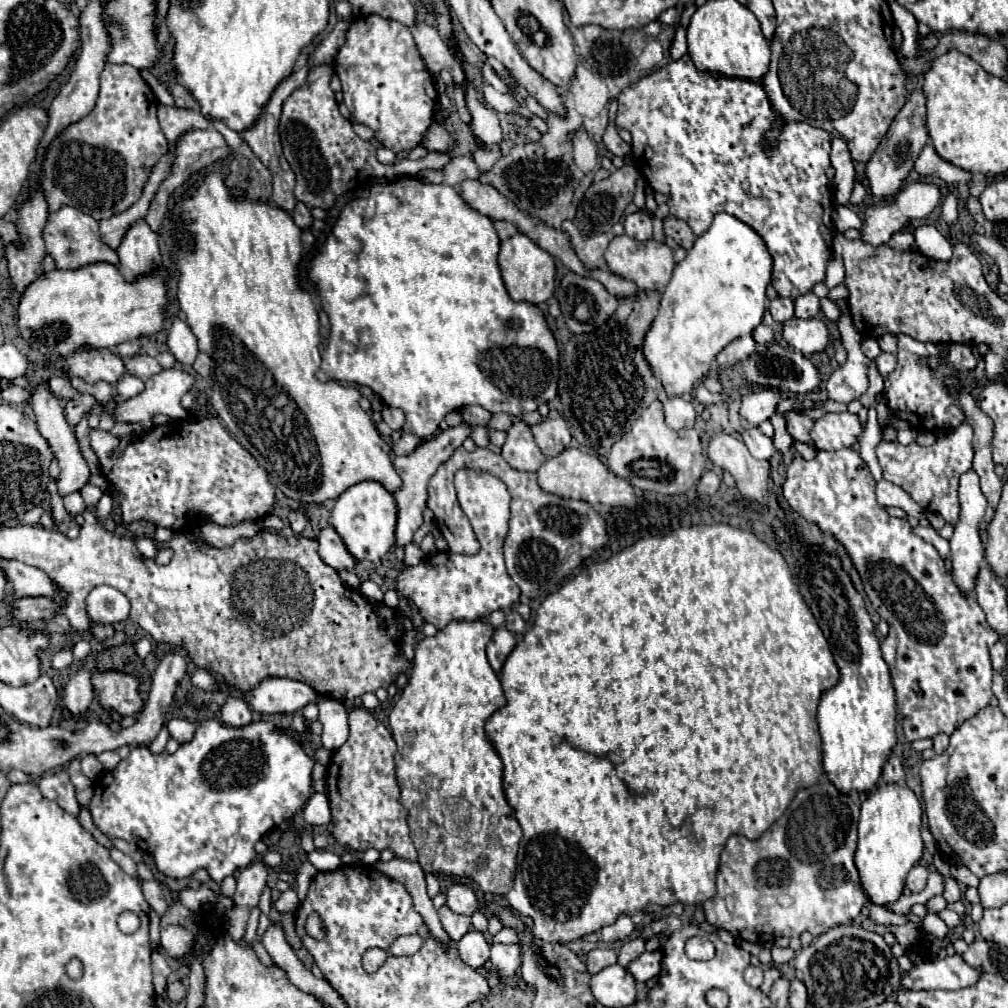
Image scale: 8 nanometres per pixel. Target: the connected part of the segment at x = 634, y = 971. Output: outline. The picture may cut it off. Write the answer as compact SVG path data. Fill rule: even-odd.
M643 952L633 964L629 964L625 970L637 980L637 982L647 982L653 976L659 974L661 968L661 952Z

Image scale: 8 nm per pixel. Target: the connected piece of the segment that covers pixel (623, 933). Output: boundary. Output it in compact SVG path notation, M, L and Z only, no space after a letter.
M621 914L613 924L605 926L599 930L603 942L615 942L615 940L625 940L631 932L635 930L635 924L627 914Z

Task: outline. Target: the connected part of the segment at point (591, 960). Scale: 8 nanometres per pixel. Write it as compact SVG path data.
M595 948L587 954L585 962L587 962L589 974L595 974L595 972L599 972L599 970L617 962L617 952L611 950L611 948Z

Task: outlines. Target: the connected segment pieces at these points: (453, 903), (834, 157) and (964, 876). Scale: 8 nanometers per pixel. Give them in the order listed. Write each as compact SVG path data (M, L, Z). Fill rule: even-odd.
M453 884L445 890L445 894L447 894L447 906L457 914L473 916L479 910L479 900L475 892L465 884Z
M843 138L831 140L831 164L835 168L835 178L833 178L835 198L839 204L847 204L855 182L855 166L849 156L847 142Z
M951 866L951 876L959 882L959 884L965 884L965 886L977 886L979 884L979 878L965 866Z

